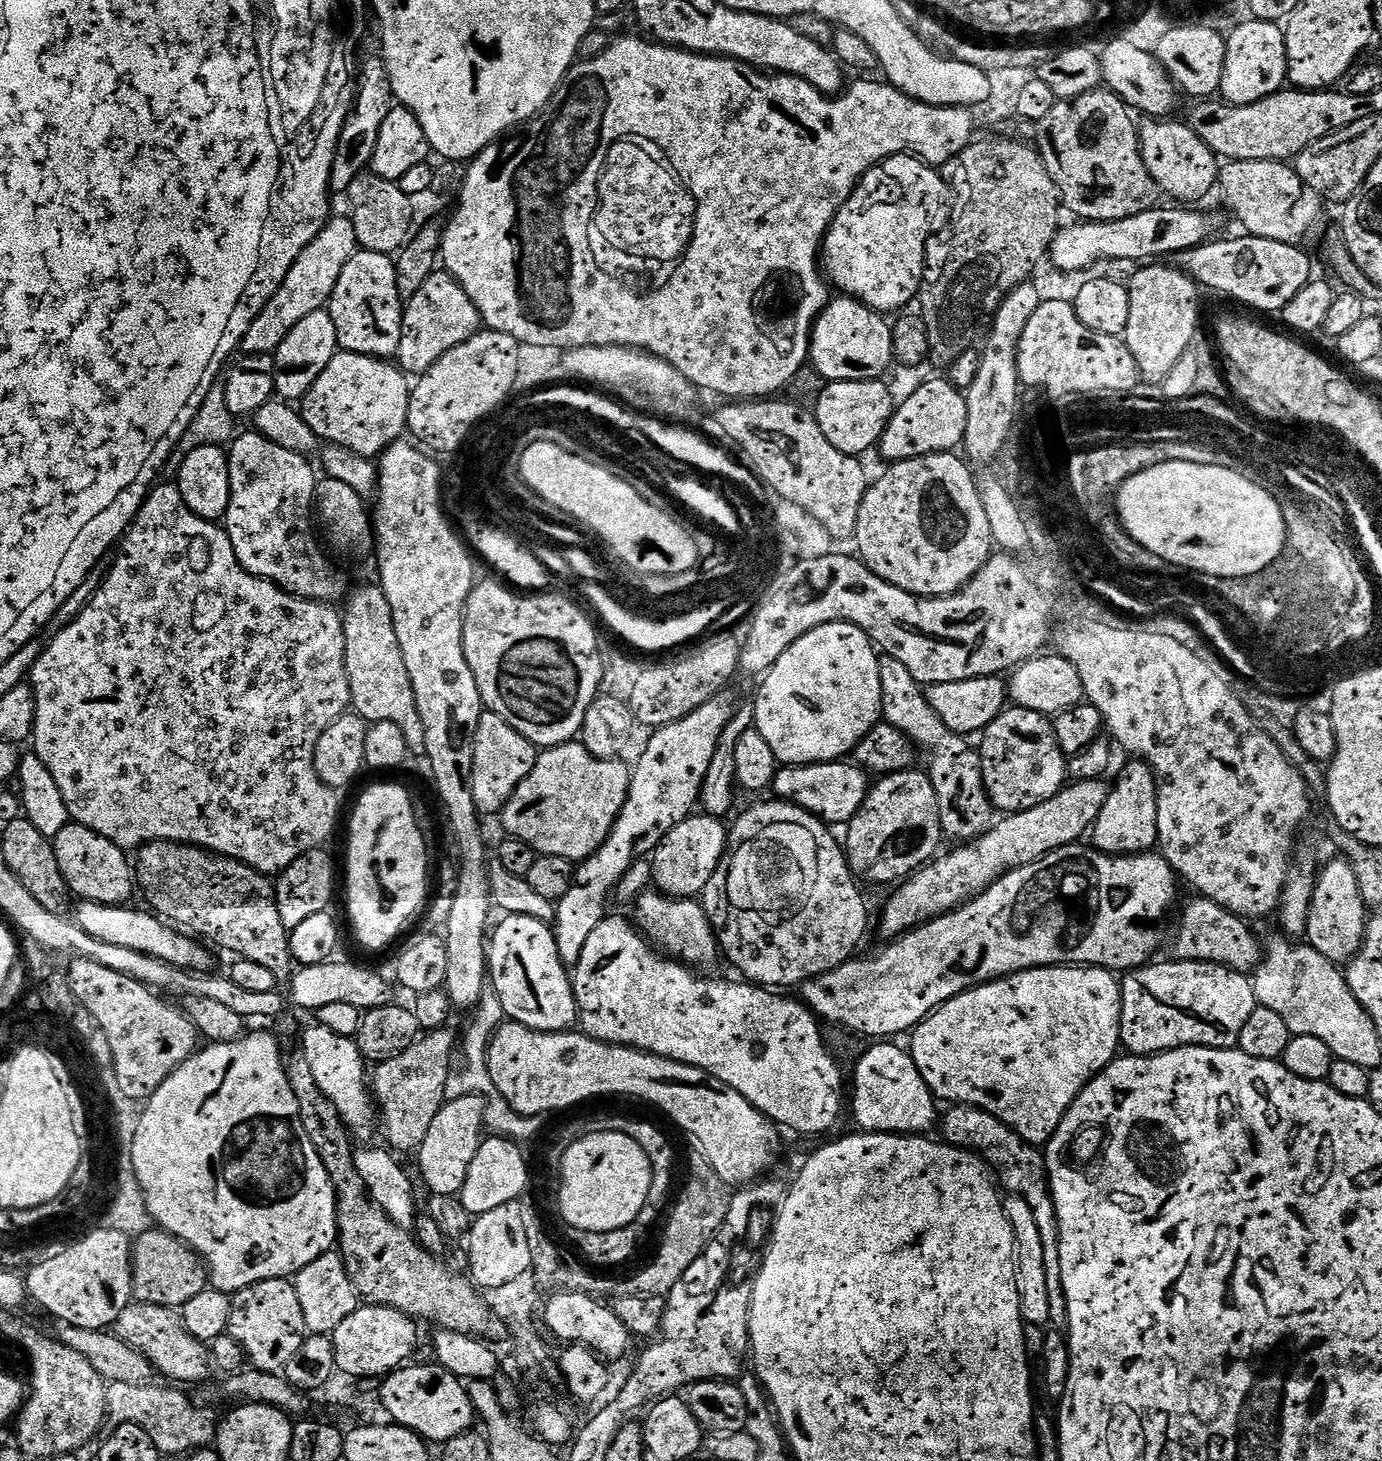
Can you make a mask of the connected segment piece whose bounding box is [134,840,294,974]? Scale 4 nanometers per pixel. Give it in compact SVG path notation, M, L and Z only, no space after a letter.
M152 840L138 849L137 856L140 857L135 857L134 860L134 880L139 891L140 888L144 891L149 904L147 907L155 915L201 941L213 940L218 947L233 952L233 957L258 962L258 966L267 966L277 974L293 971L294 961L288 941L290 929L282 926L276 890L273 881L265 873L249 864L243 864L241 860L231 860L228 856L195 848L193 844L179 844L173 840Z

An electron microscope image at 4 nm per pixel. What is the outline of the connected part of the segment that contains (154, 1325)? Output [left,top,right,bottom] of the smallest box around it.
[114,1303,210,1380]

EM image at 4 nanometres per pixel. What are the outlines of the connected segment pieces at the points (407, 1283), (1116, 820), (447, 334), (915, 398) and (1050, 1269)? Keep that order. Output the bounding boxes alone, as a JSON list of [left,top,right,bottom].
[[285,1046,494,1336],[1090,758,1158,855],[395,270,481,378],[878,379,968,460],[940,1105,1068,1331]]

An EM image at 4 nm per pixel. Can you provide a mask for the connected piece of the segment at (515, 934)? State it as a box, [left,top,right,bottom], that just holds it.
[488,915,579,1032]

